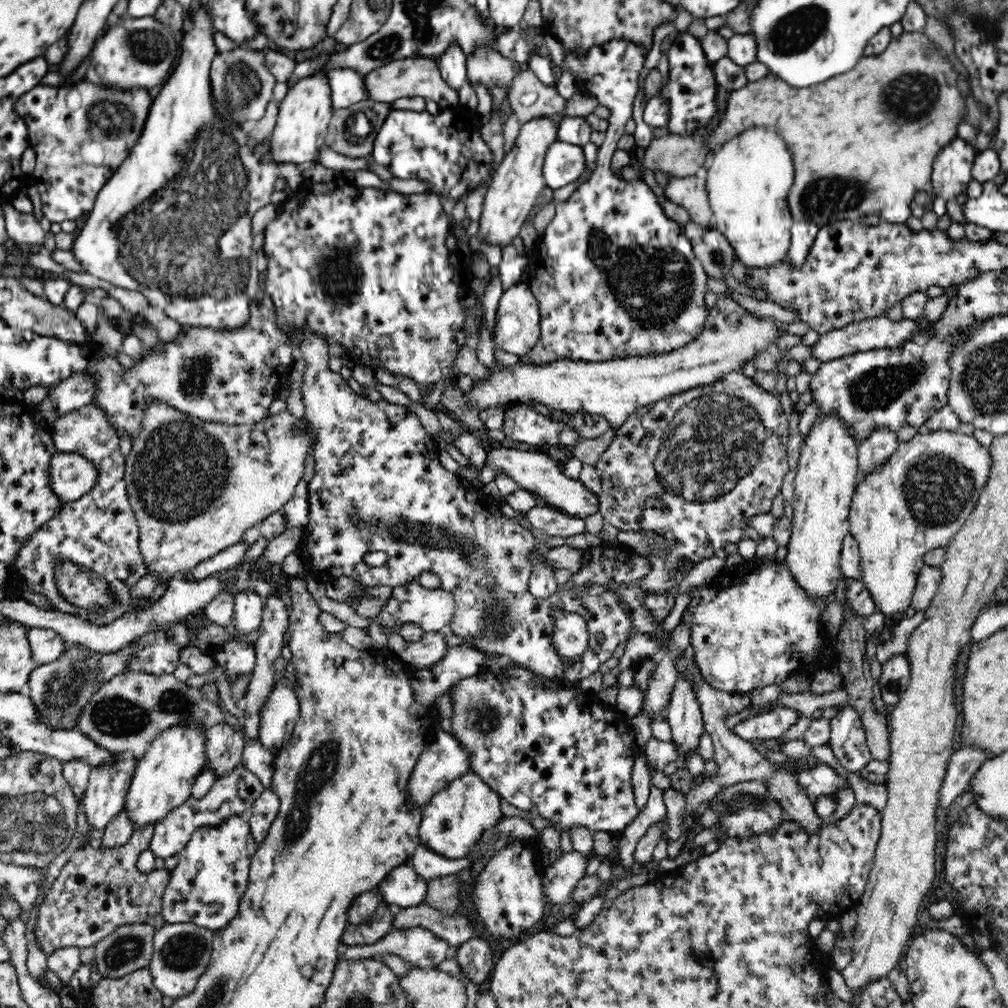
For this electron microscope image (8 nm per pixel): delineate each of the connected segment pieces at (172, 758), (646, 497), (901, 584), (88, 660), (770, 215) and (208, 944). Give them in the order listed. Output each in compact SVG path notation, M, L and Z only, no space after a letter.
M198 724L168 728L156 736L144 756L139 758L124 802L124 809L134 825L134 832L146 825L155 826L171 810L191 797L192 784L209 764L206 756L207 730L204 726L199 728Z
M729 372L722 380L712 382L710 386L698 386L686 392L672 395L666 399L656 401L654 404L636 409L627 419L624 424L616 432L614 440L610 446L602 452L600 460L596 462L596 472L600 475L602 494L599 496L599 512L604 520L618 528L622 532L650 532L650 534L660 534L665 540L666 551L664 553L656 553L652 556L646 556L649 560L651 569L647 575L644 575L640 580L640 587L644 591L650 591L654 595L669 594L679 583L684 580L688 569L680 564L686 562L702 562L706 558L714 555L716 550L724 549L728 542L737 544L740 540L746 538L744 528L748 526L748 520L752 516L770 512L774 498L780 494L782 488L782 480L788 474L788 459L786 449L788 443L788 417L784 412L780 398L772 393L763 390L756 382L751 380L749 374L744 372Z
M919 430L911 440L899 443L899 447L888 457L888 460L884 464L878 465L877 469L864 476L859 476L849 510L849 534L857 540L859 546L860 567L862 567L860 580L864 584L864 587L869 590L874 603L877 605L878 612L898 617L911 613L912 596L916 588L918 573L924 566L924 554L932 549L945 548L950 540L952 540L952 536L964 526L968 515L974 510L980 493L988 480L991 464L992 461L988 447L980 444L973 435L966 435L960 430Z
M67 644L65 652L55 662L42 664L31 672L25 691L32 699L42 723L50 725L52 729L77 728L80 708L88 704L92 694L102 685L98 683L98 672L101 670L99 661L106 656L107 654L100 655L84 645Z
M774 127L744 130L740 136L734 136L716 149L707 170L706 194L716 221L714 229L725 236L736 251L737 258L748 268L764 268L784 259L791 246L791 226L794 223L786 199L790 186L794 184L794 164L784 138Z
M165 923L155 930L153 955L147 969L152 975L154 986L163 996L177 999L196 988L200 975L204 974L210 962L214 933L213 930L197 927L192 923Z

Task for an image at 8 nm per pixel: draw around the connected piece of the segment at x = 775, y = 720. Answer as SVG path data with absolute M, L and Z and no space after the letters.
M777 707L773 711L765 711L754 718L746 718L736 724L733 733L745 741L754 739L778 739L782 732L793 726L800 715L793 709Z

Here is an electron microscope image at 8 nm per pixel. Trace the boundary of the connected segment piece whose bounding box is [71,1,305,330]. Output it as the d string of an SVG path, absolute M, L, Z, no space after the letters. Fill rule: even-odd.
M193 1L192 10L188 14L192 21L192 30L181 31L181 44L182 54L178 56L178 60L172 70L172 74L168 76L168 80L164 82L159 94L154 97L154 104L149 110L144 131L141 133L140 139L136 142L130 155L123 160L120 168L112 175L111 180L98 192L95 198L95 203L88 214L84 226L76 234L76 240L72 246L72 255L76 259L81 268L86 272L93 274L101 280L106 280L120 288L128 290L137 290L141 292L152 306L162 308L164 312L180 324L186 326L205 326L206 328L213 328L213 330L237 330L244 324L248 324L250 318L250 300L254 298L256 290L258 290L258 255L253 251L253 239L251 235L252 216L262 206L270 203L270 196L274 192L274 184L278 178L284 177L288 180L287 185L294 192L301 186L305 180L302 173L298 171L296 164L274 164L263 160L264 154L268 154L268 150L272 148L272 136L268 143L258 146L256 149L248 147L248 130L242 125L230 125L224 123L220 119L220 115L216 115L214 109L214 102L211 93L211 84L209 72L211 69L212 59L220 54L220 51L214 45L213 33L215 30L212 28L211 16L207 10Z

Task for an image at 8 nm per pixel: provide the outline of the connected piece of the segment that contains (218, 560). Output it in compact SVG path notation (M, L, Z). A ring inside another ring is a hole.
M240 541L221 550L216 556L211 556L208 560L202 560L200 564L196 564L191 570L191 577L196 582L200 582L200 580L204 580L217 572L242 565L242 560L244 560L248 548L250 548L250 545Z

